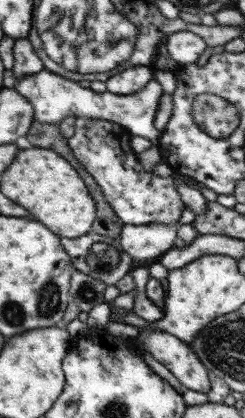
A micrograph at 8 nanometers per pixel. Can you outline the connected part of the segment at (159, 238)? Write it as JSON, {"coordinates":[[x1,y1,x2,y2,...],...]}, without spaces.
{"coordinates":[[179,223,123,225,119,238,122,250,134,260,159,259,175,246,179,225]]}

